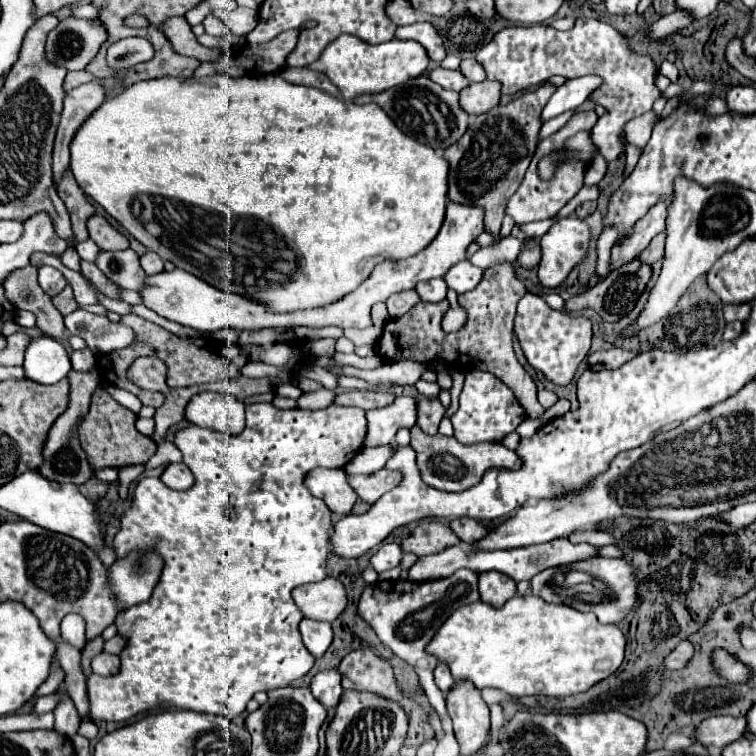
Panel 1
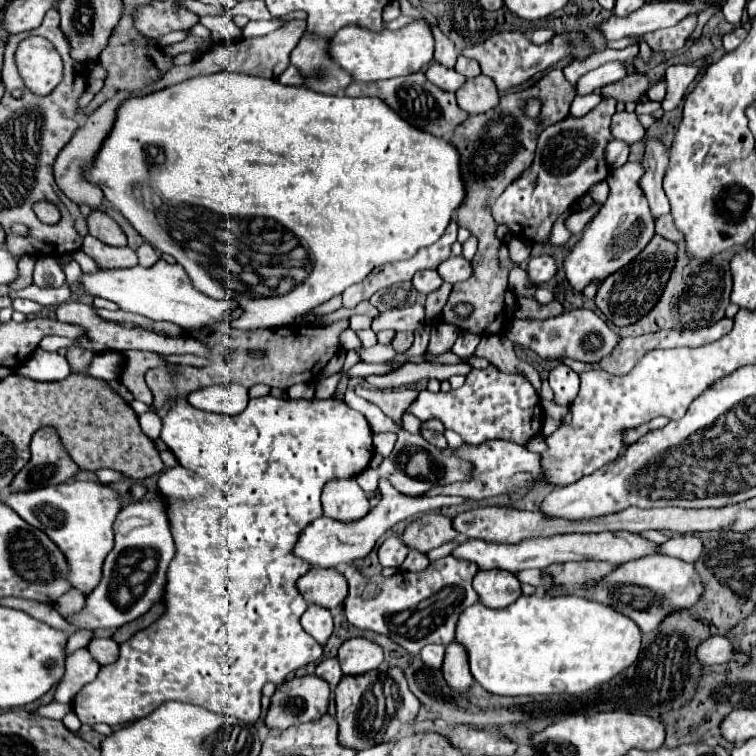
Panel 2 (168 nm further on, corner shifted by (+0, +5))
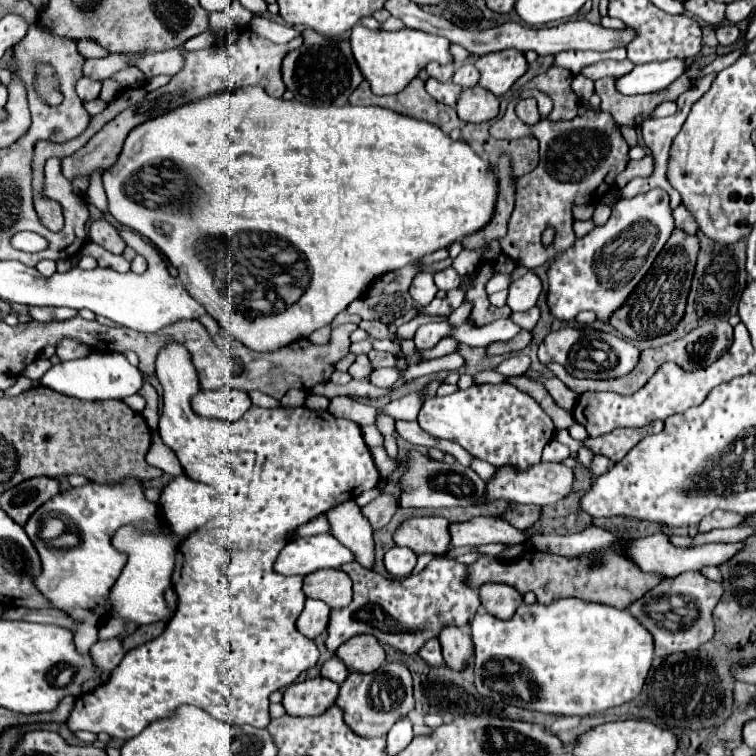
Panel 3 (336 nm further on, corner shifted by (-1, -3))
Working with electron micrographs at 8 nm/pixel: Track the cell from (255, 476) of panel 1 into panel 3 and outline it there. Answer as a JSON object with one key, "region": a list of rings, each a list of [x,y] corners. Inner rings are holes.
{"region":[[[171,342],[167,344],[165,348],[161,348],[159,356],[157,356],[157,378],[163,386],[163,414],[159,418],[159,434],[161,434],[161,440],[177,454],[185,474],[189,478],[199,478],[199,482],[205,482],[205,484],[211,484],[219,490],[219,512],[215,516],[215,520],[209,521],[203,528],[199,528],[197,532],[189,534],[179,550],[177,550],[177,556],[175,556],[175,570],[173,570],[173,588],[177,592],[177,612],[173,614],[173,618],[167,622],[163,634],[135,650],[129,650],[125,654],[125,658],[121,660],[121,664],[111,672],[111,678],[107,684],[103,686],[97,686],[95,690],[89,690],[85,694],[81,694],[75,702],[75,708],[67,720],[67,728],[71,732],[79,732],[79,730],[89,730],[89,732],[107,732],[109,736],[113,738],[121,738],[121,740],[129,740],[133,736],[137,736],[141,730],[145,730],[151,722],[155,720],[161,720],[161,718],[171,718],[177,710],[177,706],[181,704],[193,704],[193,706],[199,706],[203,708],[205,712],[209,712],[211,716],[223,720],[223,722],[229,722],[229,724],[251,724],[255,728],[267,728],[267,724],[271,722],[271,716],[269,716],[269,694],[279,690],[279,688],[285,688],[289,684],[293,684],[297,680],[297,676],[309,668],[313,668],[317,664],[317,658],[319,658],[319,650],[315,646],[313,640],[305,638],[297,628],[295,628],[295,622],[297,622],[297,616],[301,614],[303,610],[303,604],[305,604],[305,594],[301,590],[301,584],[303,584],[303,578],[301,576],[281,576],[273,570],[273,564],[275,564],[275,558],[277,554],[281,552],[281,548],[287,544],[287,536],[301,524],[313,520],[315,516],[331,510],[333,506],[337,506],[339,502],[347,502],[355,496],[355,490],[357,490],[357,496],[365,490],[371,490],[379,484],[381,480],[381,474],[379,470],[375,468],[375,462],[371,458],[371,452],[363,440],[363,434],[361,434],[361,428],[351,422],[351,420],[345,420],[345,418],[335,418],[333,414],[329,414],[327,410],[309,410],[305,406],[301,408],[259,408],[259,406],[251,406],[241,420],[237,422],[225,422],[225,420],[211,420],[211,418],[201,418],[197,416],[193,410],[191,410],[191,398],[199,392],[199,378],[197,378],[197,372],[195,372],[195,366],[191,362],[191,354],[185,346],[181,346],[179,342]]]}

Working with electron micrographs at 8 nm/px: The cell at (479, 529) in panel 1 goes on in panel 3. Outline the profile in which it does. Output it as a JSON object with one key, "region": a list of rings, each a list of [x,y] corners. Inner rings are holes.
{"region":[[[473,518],[467,522],[455,522],[449,526],[451,546],[481,546],[491,542],[521,544],[529,540],[529,534],[513,528],[501,518]]]}

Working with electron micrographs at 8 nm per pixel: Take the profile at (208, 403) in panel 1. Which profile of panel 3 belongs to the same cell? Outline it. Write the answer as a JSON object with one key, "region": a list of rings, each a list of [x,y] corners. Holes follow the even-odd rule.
{"region":[[[201,390],[191,398],[191,408],[195,414],[205,418],[219,418],[219,420],[239,420],[249,408],[251,400],[249,394],[243,390]]]}

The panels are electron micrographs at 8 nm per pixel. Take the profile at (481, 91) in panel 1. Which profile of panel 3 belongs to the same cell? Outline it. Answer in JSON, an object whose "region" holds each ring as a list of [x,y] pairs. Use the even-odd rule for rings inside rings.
{"region":[[[483,86],[465,88],[455,106],[463,122],[487,122],[493,120],[499,112],[499,98],[489,94]]]}

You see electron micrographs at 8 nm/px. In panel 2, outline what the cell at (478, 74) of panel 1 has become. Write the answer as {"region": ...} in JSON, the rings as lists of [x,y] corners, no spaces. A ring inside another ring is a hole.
{"region":[[[458,56],[458,62],[456,62],[456,72],[464,74],[466,78],[474,78],[480,74],[480,66],[478,62],[472,62],[470,58],[464,58],[464,56]]]}

